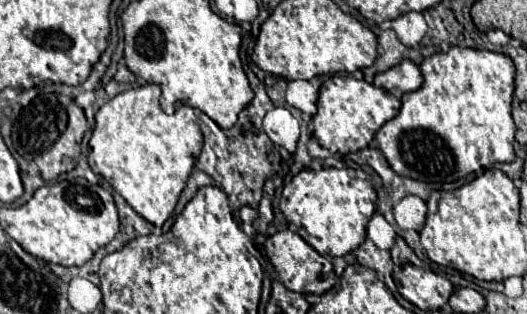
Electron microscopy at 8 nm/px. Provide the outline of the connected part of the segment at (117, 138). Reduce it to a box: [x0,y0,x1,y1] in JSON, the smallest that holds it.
[88,84,204,226]

